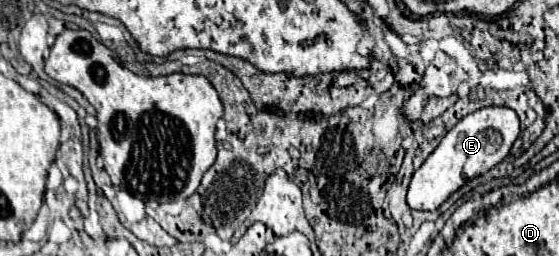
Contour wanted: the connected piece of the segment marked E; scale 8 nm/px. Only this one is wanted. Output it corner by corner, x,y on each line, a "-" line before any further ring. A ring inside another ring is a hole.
482,107
466,117
462,117
434,149
434,153
424,161
420,169
414,171
408,187
410,209
436,211
452,193
456,193
466,181
476,179
490,171
494,165
504,161
520,135
520,119
510,107

